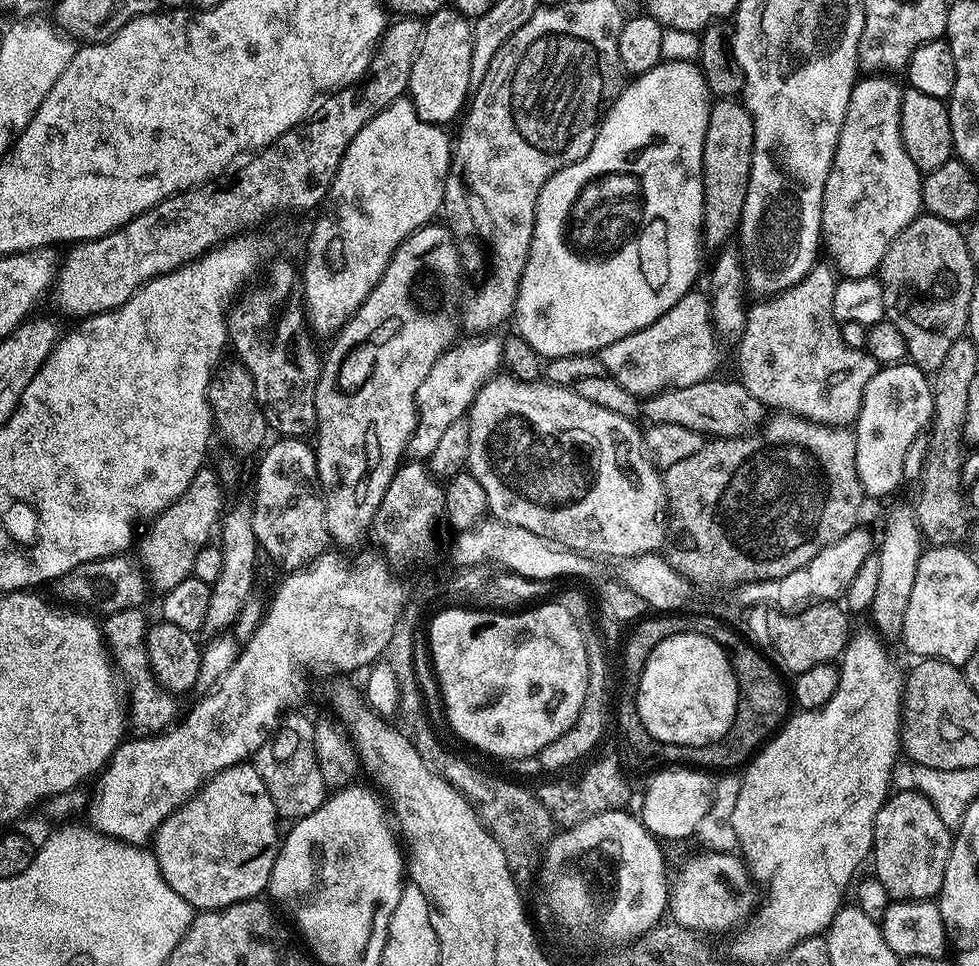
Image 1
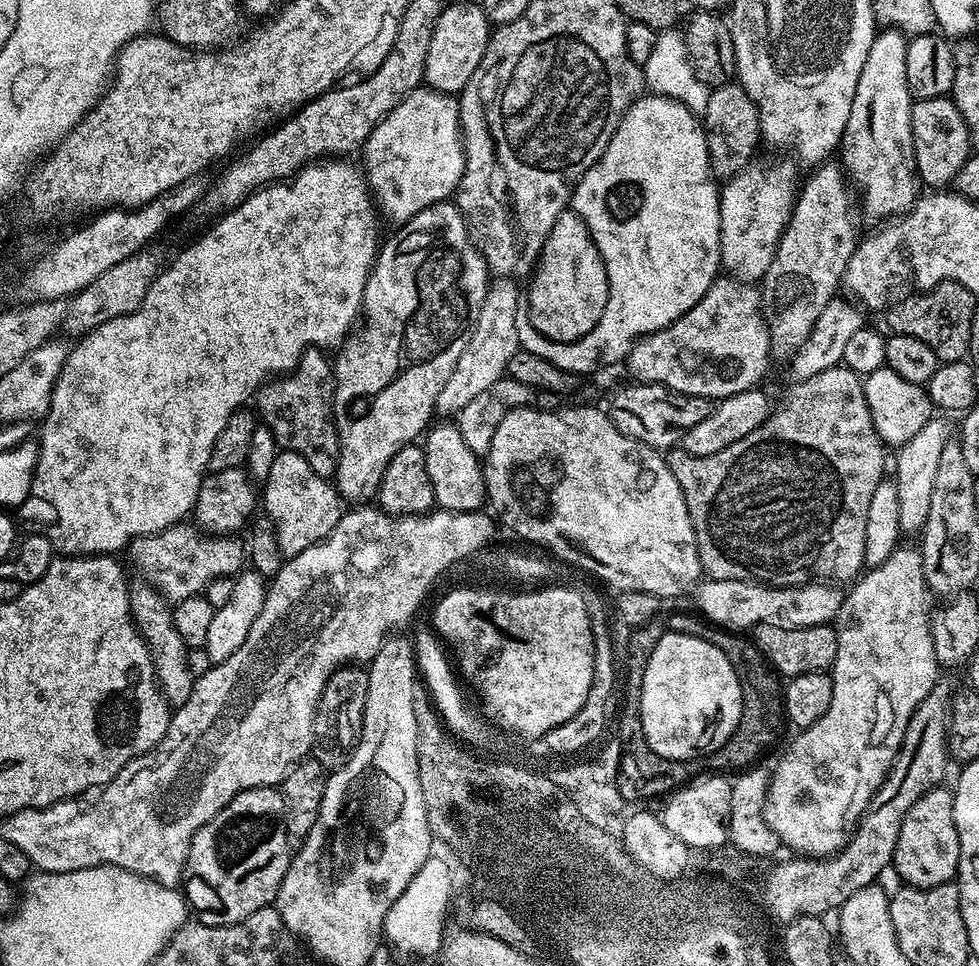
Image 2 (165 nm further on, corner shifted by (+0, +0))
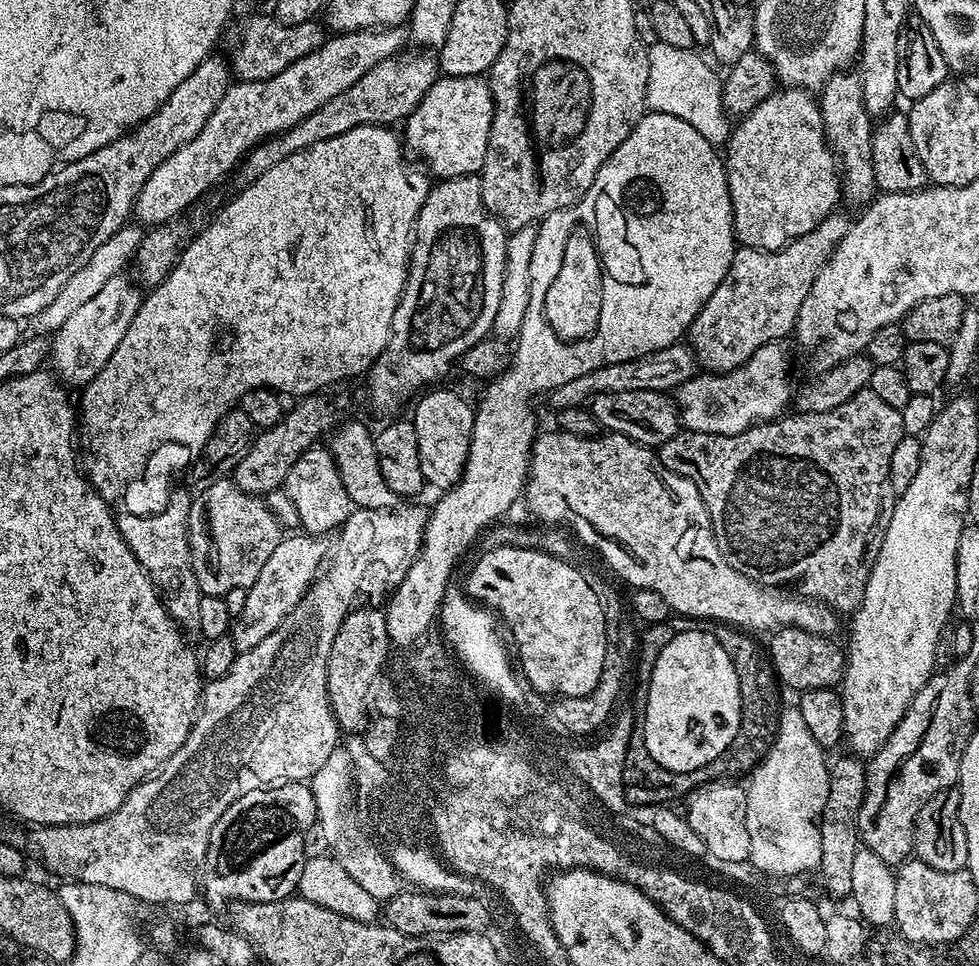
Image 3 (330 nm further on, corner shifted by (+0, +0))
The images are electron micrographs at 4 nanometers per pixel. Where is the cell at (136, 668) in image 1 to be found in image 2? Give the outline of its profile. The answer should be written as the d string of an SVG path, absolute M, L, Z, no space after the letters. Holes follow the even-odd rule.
M136 578L130 584L130 604L132 618L136 621L137 628L143 633L154 657L157 679L165 692L169 703L174 706L182 705L186 698L190 698L196 676L192 673L189 647L173 616L174 608L168 597L156 591L147 580Z

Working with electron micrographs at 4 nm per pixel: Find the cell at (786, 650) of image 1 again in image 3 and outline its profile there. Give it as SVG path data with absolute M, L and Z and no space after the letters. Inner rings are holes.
M778 628L767 637L766 656L779 683L793 688L796 694L806 690L836 688L843 685L846 652L827 636L815 636L801 628ZM769 639L769 640L768 640ZM772 659L772 660L771 660Z

